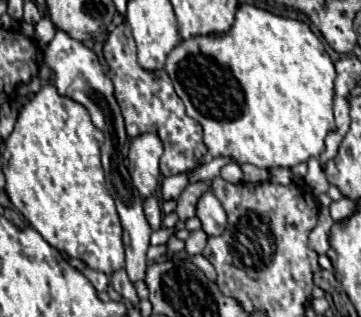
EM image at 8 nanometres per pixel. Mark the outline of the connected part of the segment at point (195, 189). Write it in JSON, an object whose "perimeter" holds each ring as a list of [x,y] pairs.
{"perimeter":[[[202,182],[188,184],[184,188],[184,192],[176,200],[176,214],[178,214],[180,222],[186,222],[188,218],[194,218],[194,214],[196,214],[196,202],[198,202],[198,198],[200,198],[200,194],[204,190],[208,190],[208,186],[202,184]]]}

